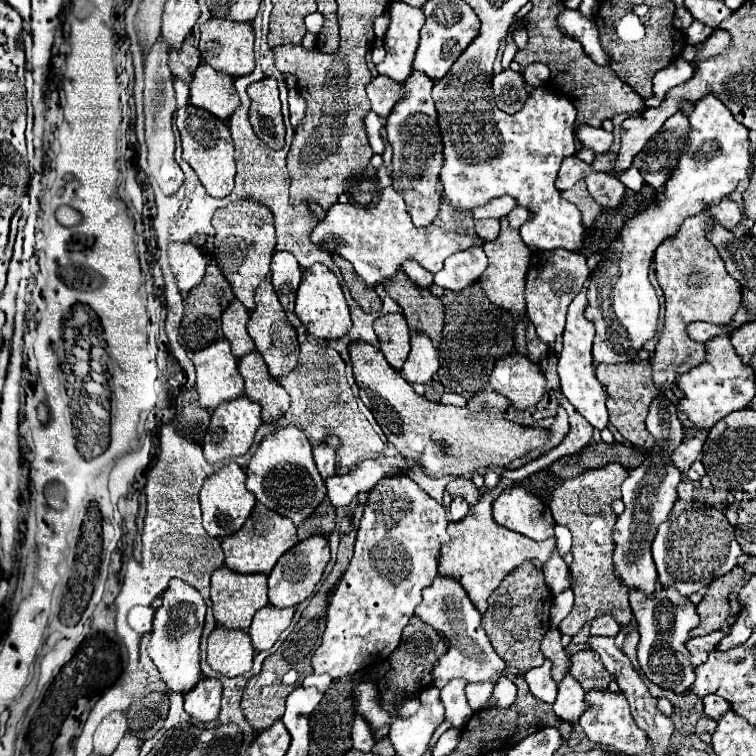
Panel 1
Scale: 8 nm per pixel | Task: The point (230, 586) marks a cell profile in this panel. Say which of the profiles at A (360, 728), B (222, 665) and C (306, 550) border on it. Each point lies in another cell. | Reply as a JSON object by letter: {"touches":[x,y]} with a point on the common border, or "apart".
{"A":"apart","B":{"touches":[232,627]},"C":{"touches":[267,589]}}

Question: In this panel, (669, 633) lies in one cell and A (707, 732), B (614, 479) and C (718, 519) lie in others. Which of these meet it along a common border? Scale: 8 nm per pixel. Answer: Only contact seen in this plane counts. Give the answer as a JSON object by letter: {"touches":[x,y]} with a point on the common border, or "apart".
{"A":"apart","B":{"touches":[630,605]},"C":{"touches":[676,589]}}

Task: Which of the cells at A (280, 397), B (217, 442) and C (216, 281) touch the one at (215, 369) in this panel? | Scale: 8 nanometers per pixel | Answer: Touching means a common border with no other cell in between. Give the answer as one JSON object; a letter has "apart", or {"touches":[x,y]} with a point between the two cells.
{"A":{"touches":[240,376]},"B":{"touches":[227,400]},"C":{"touches":[208,345]}}

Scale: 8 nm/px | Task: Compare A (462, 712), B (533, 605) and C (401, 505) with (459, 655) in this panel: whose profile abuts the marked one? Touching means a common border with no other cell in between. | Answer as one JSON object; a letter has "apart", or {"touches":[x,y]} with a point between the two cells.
{"A":{"touches":[454,678]},"B":{"touches":[492,645]},"C":{"touches":[421,593]}}

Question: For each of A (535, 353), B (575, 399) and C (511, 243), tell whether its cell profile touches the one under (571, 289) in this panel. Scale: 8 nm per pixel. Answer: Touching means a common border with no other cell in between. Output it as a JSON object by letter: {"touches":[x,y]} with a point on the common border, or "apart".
{"A":{"touches":[536,332]},"B":{"touches":[567,309]},"C":{"touches":[525,284]}}

